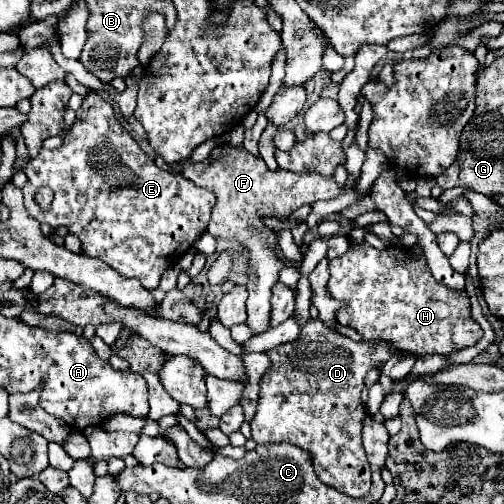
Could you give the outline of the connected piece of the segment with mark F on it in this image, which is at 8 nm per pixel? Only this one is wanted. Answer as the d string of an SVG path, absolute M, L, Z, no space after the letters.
M353 139L345 157L348 178L343 187L337 187L335 179L323 179L317 173L307 173L307 175L295 175L291 171L279 169L279 171L269 171L265 161L259 157L253 157L249 151L227 147L227 145L217 145L211 155L201 161L201 163L189 163L181 161L179 165L183 167L183 177L191 179L197 187L203 187L211 193L215 193L217 203L213 207L213 215L209 221L207 231L215 237L227 237L227 239L237 239L241 241L249 253L251 253L251 263L249 263L249 299L247 299L247 325L251 327L253 335L259 335L269 329L269 297L273 285L279 281L279 271L283 269L283 263L275 255L275 245L277 245L277 233L267 229L265 223L261 221L261 215L267 213L279 221L287 219L293 211L297 211L301 205L319 201L319 199L335 199L347 189L354 187L354 180L359 176L361 167L366 159L366 154Z

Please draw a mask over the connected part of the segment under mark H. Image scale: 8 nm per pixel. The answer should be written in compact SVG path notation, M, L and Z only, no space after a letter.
M353 243L343 257L329 261L329 273L329 295L347 303L337 311L337 323L355 329L365 341L383 341L415 355L445 355L471 347L483 337L479 323L471 319L467 295L437 283L425 259L413 259L403 247L379 251L367 243Z

